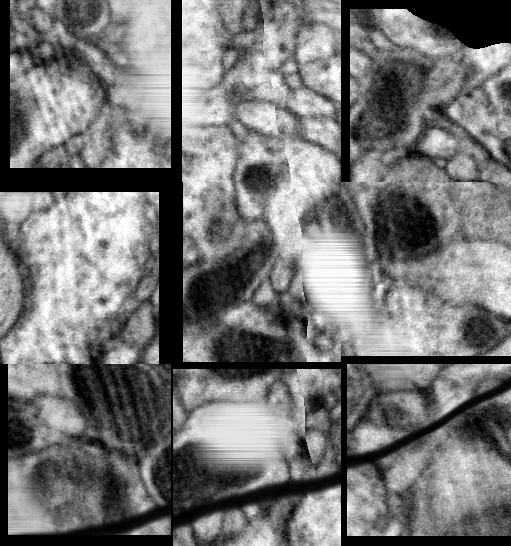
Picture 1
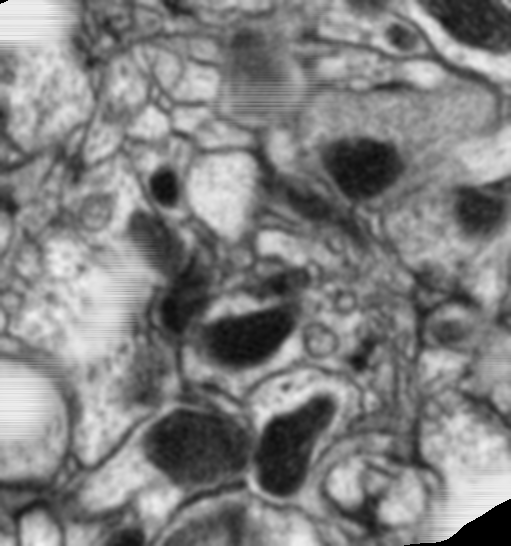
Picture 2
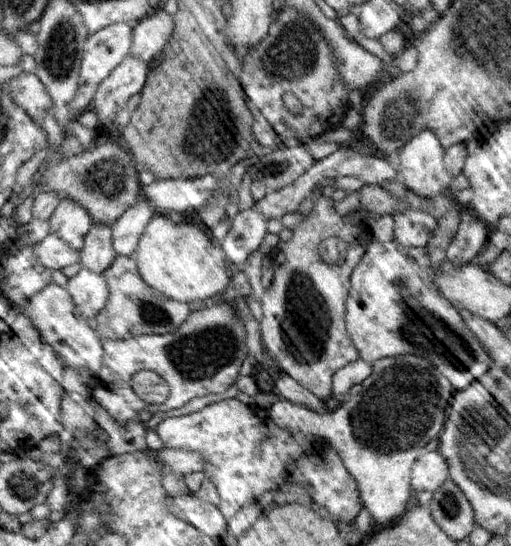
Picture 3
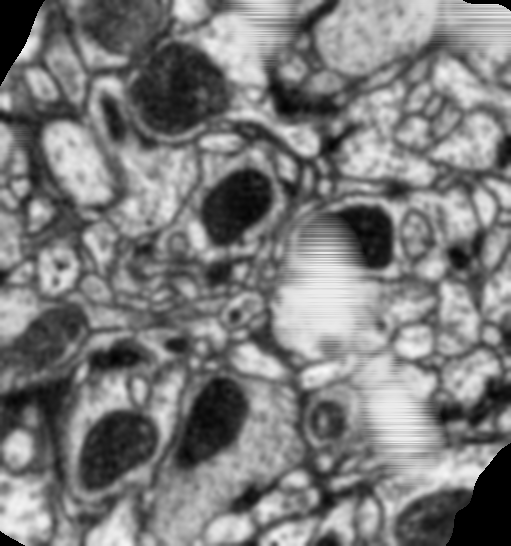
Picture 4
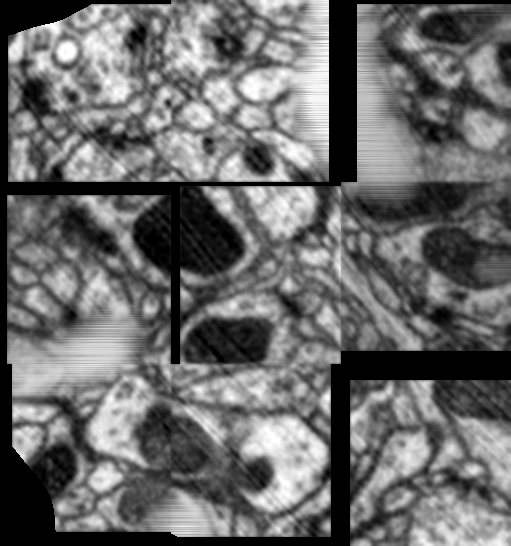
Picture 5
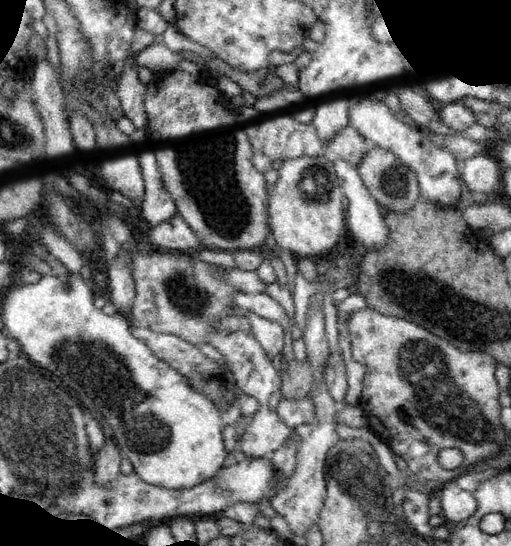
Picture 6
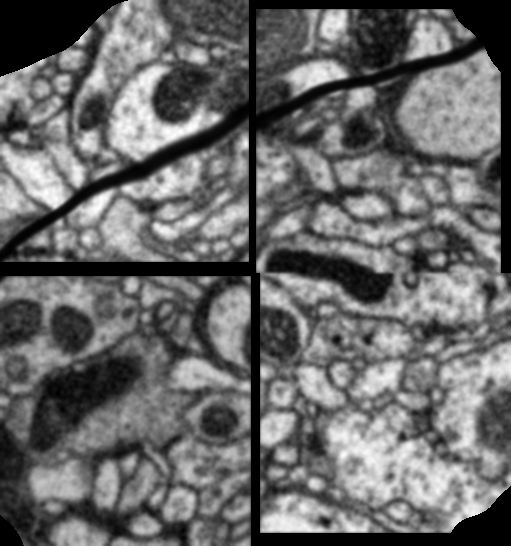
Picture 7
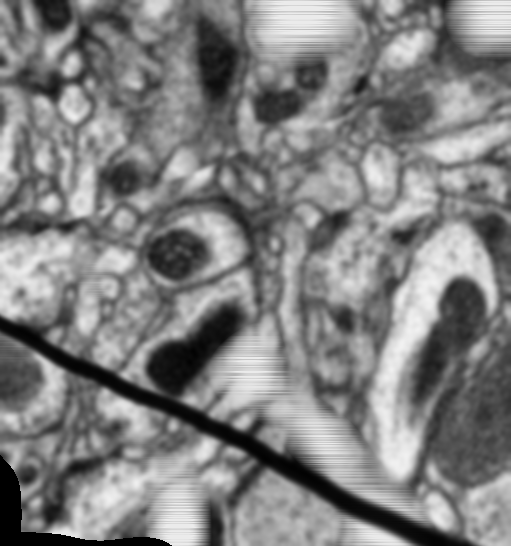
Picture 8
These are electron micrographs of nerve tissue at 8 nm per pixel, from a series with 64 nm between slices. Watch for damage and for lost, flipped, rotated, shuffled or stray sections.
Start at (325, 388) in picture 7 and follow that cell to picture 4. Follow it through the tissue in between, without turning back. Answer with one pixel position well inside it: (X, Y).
(421, 381)

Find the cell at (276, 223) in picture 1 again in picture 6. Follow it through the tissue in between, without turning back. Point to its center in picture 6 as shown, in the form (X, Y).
(305, 216)

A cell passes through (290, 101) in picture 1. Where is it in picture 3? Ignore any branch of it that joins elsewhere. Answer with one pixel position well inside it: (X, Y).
(98, 253)

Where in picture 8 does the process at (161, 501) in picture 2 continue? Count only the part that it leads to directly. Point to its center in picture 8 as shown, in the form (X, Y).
(440, 512)

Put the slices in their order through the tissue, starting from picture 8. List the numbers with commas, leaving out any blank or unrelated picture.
8, 7, 6, 5, 4, 3, 2, 1

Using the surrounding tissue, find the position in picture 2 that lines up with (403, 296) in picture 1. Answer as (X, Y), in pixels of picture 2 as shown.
(396, 219)

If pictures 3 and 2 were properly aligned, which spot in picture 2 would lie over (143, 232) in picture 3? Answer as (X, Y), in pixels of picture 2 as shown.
(234, 152)

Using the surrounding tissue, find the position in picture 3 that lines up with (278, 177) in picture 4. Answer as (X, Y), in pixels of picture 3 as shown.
(289, 374)

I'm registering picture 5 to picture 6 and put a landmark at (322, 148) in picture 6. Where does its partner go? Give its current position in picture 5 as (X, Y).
(242, 137)

